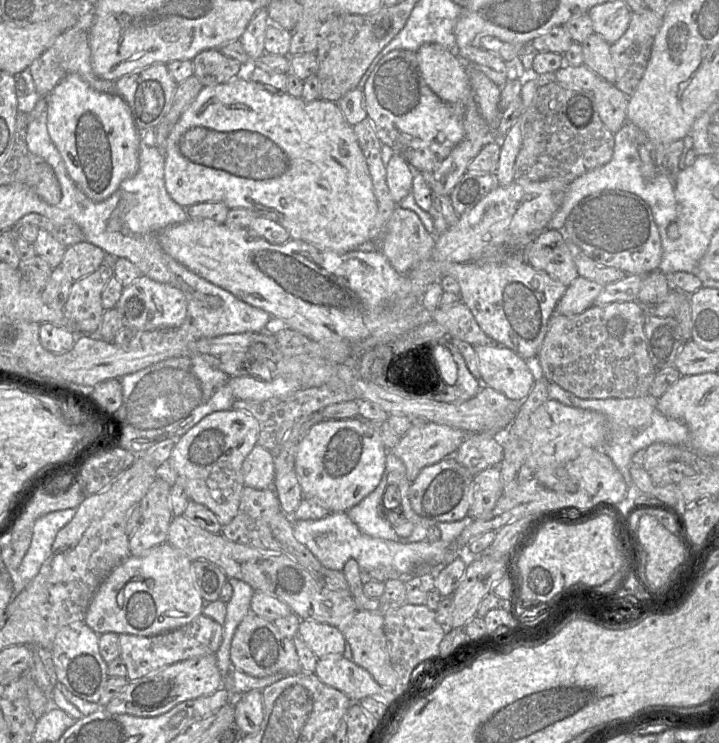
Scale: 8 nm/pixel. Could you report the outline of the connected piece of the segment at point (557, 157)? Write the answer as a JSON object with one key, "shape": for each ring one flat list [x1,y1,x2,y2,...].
{"shape":[[554,81,541,86,531,105,522,112,522,141,515,160,515,179,557,179,570,184,574,179,607,164,615,145,615,134,602,122,592,91,578,91]]}

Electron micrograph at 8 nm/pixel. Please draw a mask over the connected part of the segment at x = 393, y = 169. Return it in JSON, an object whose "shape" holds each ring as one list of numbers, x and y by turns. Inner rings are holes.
{"shape":[[394,154,386,161,386,183,396,204,411,192,414,176,415,171,400,155]]}

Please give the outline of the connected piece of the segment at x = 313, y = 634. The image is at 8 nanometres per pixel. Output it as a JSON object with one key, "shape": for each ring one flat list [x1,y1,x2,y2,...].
{"shape":[[301,620,297,636,320,657,328,654,343,654,346,640,336,626,314,620]]}

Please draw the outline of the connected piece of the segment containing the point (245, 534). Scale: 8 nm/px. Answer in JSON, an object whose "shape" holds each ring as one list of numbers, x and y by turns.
{"shape":[[245,486,236,516,222,527,220,534,238,544,281,553,270,529,273,516,281,511,273,488,254,489]]}

